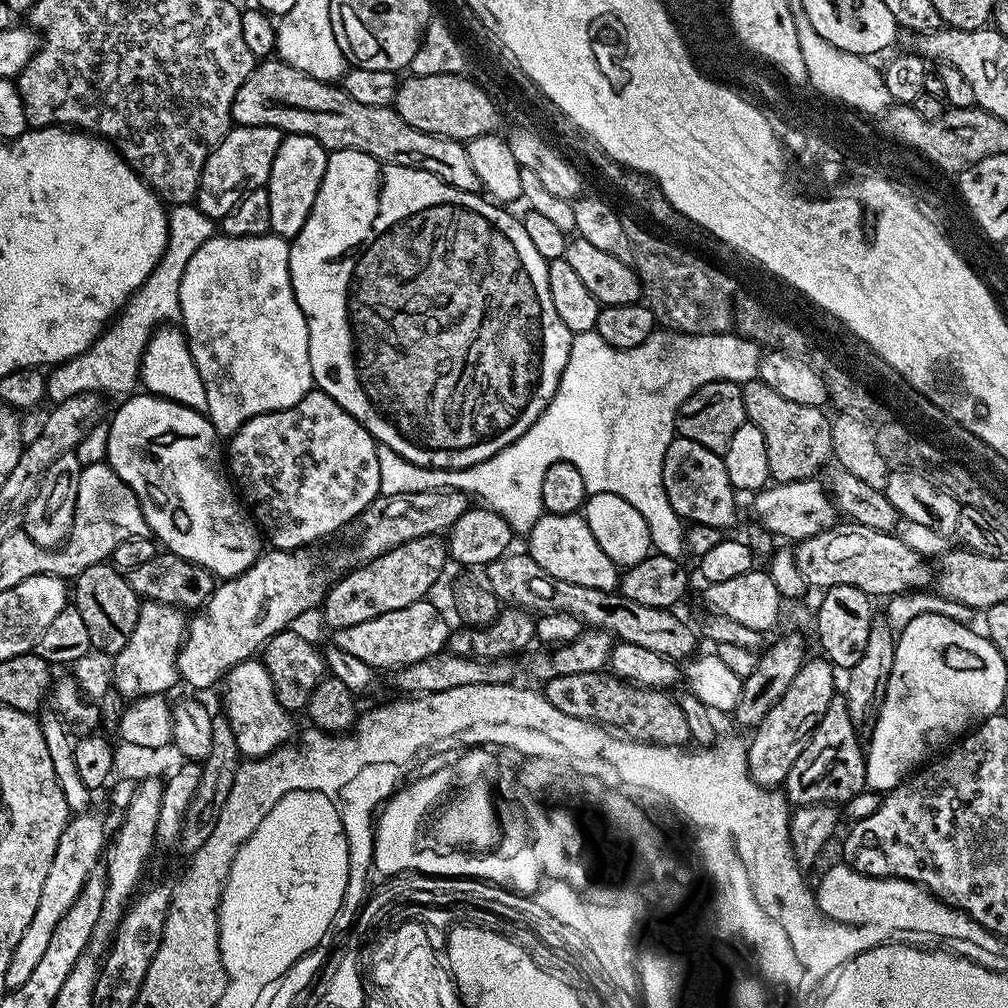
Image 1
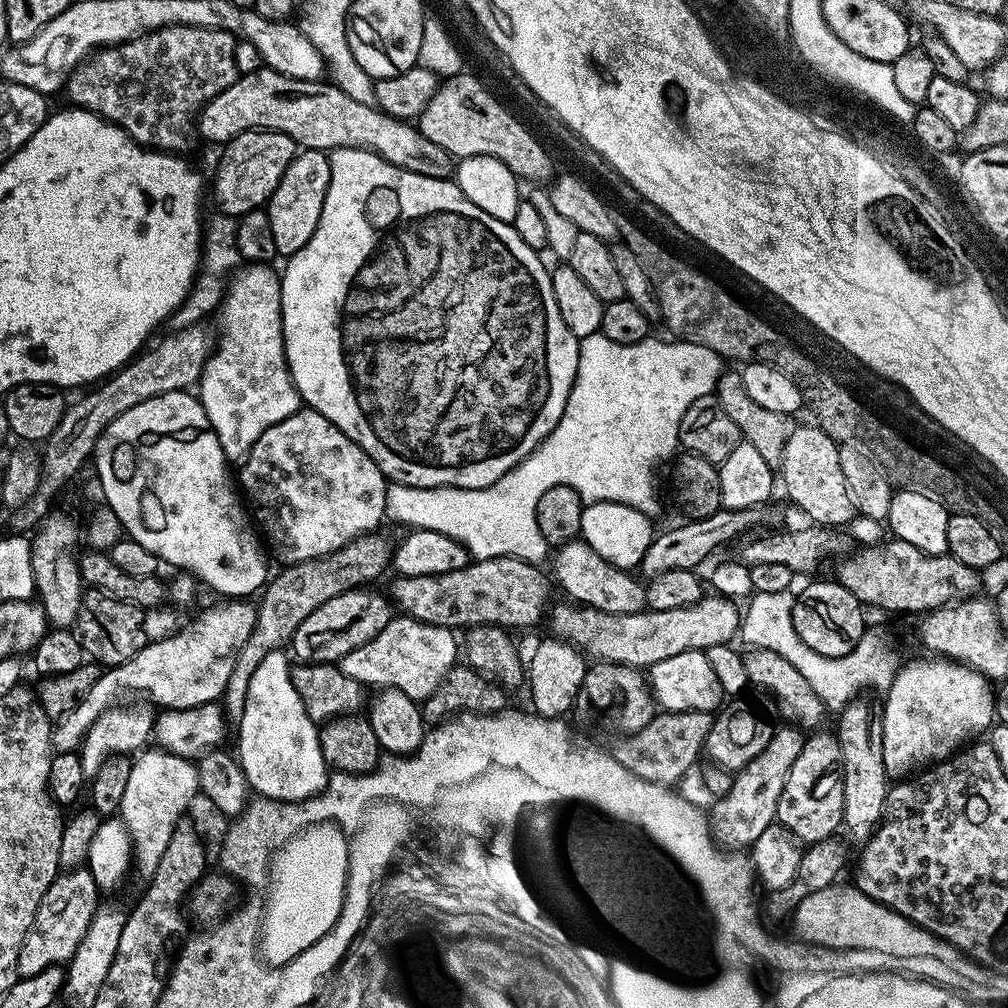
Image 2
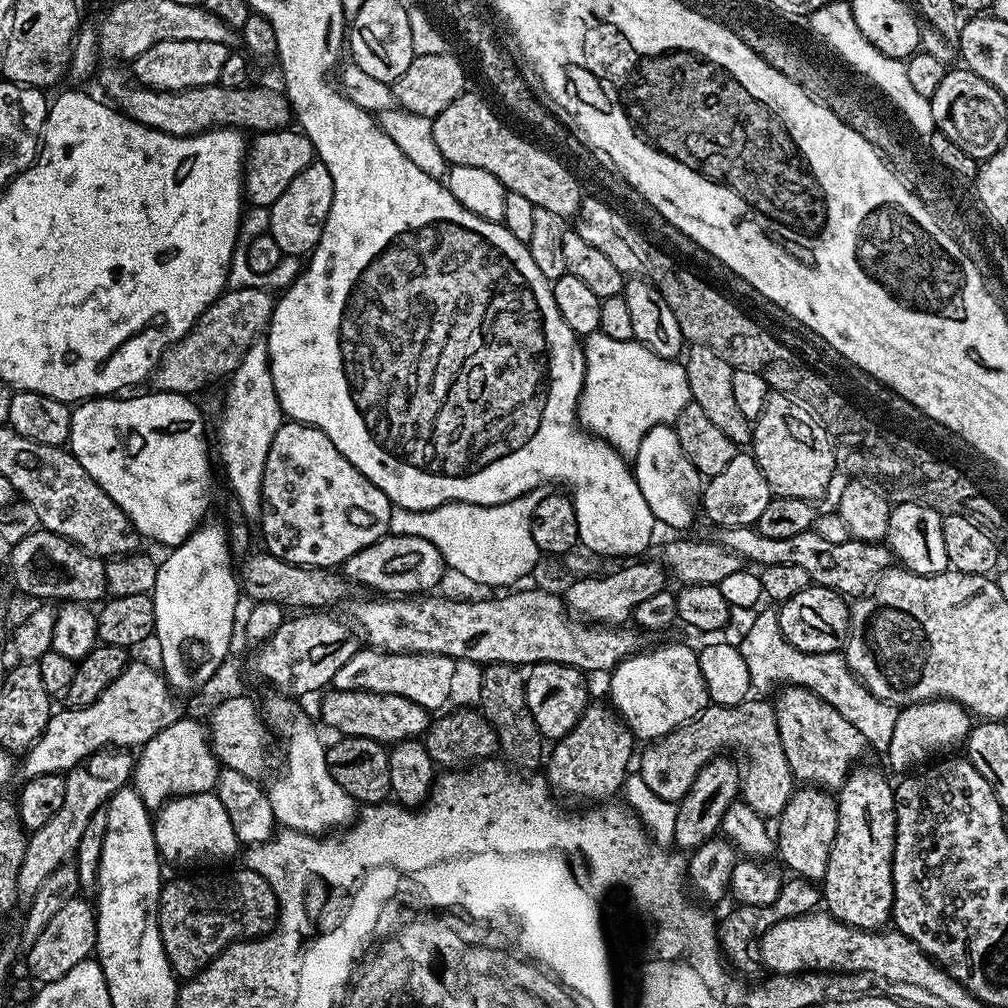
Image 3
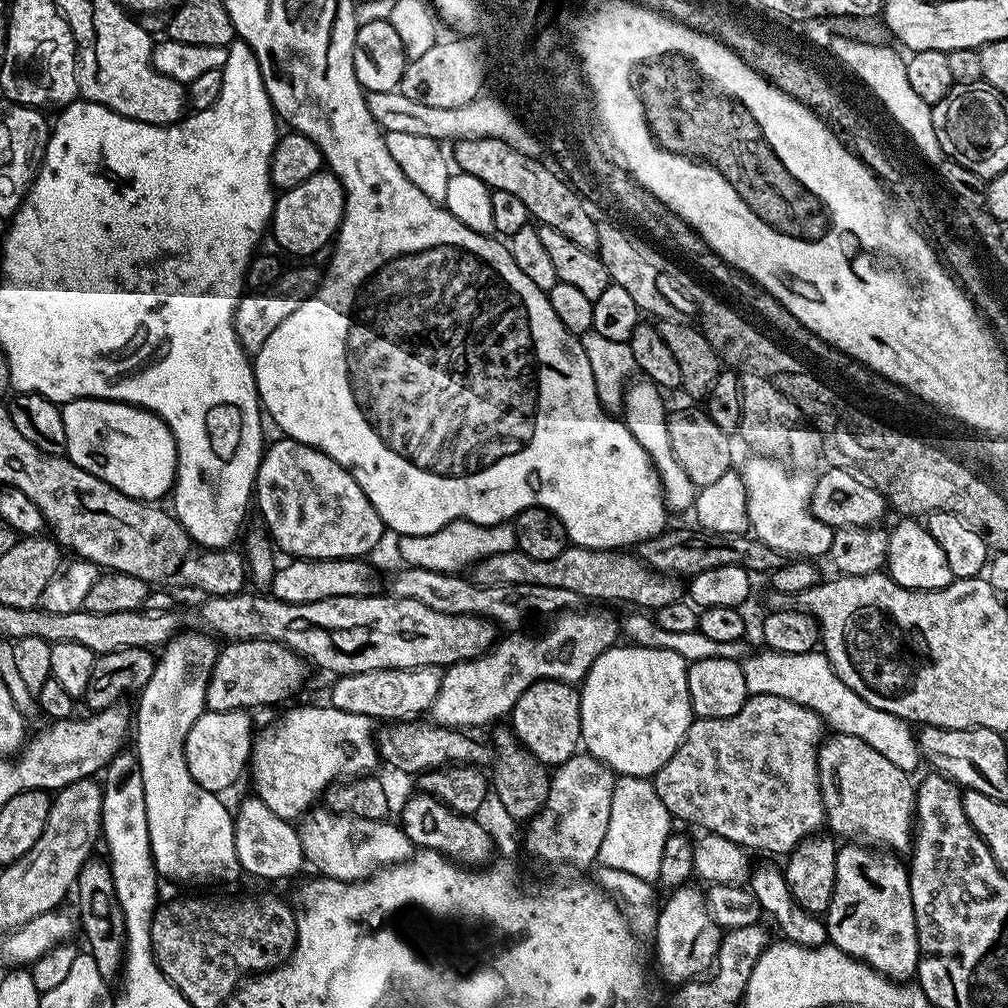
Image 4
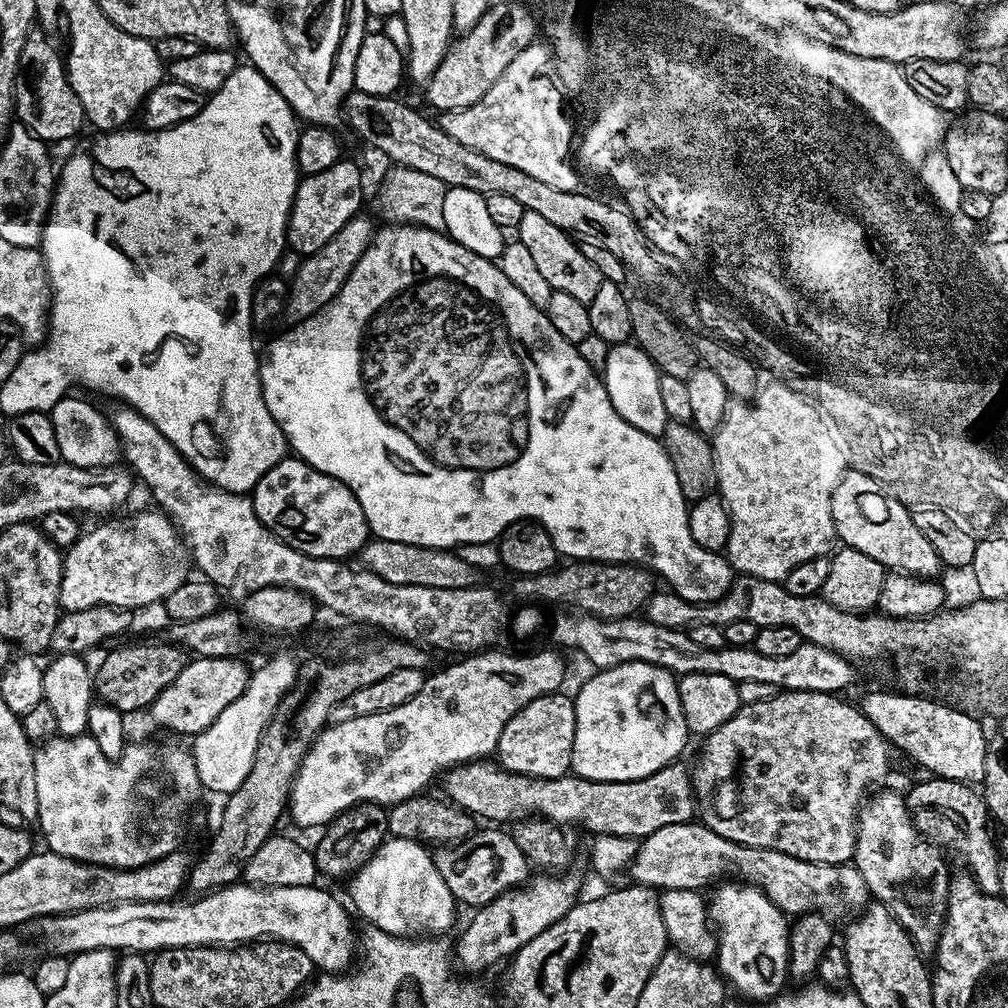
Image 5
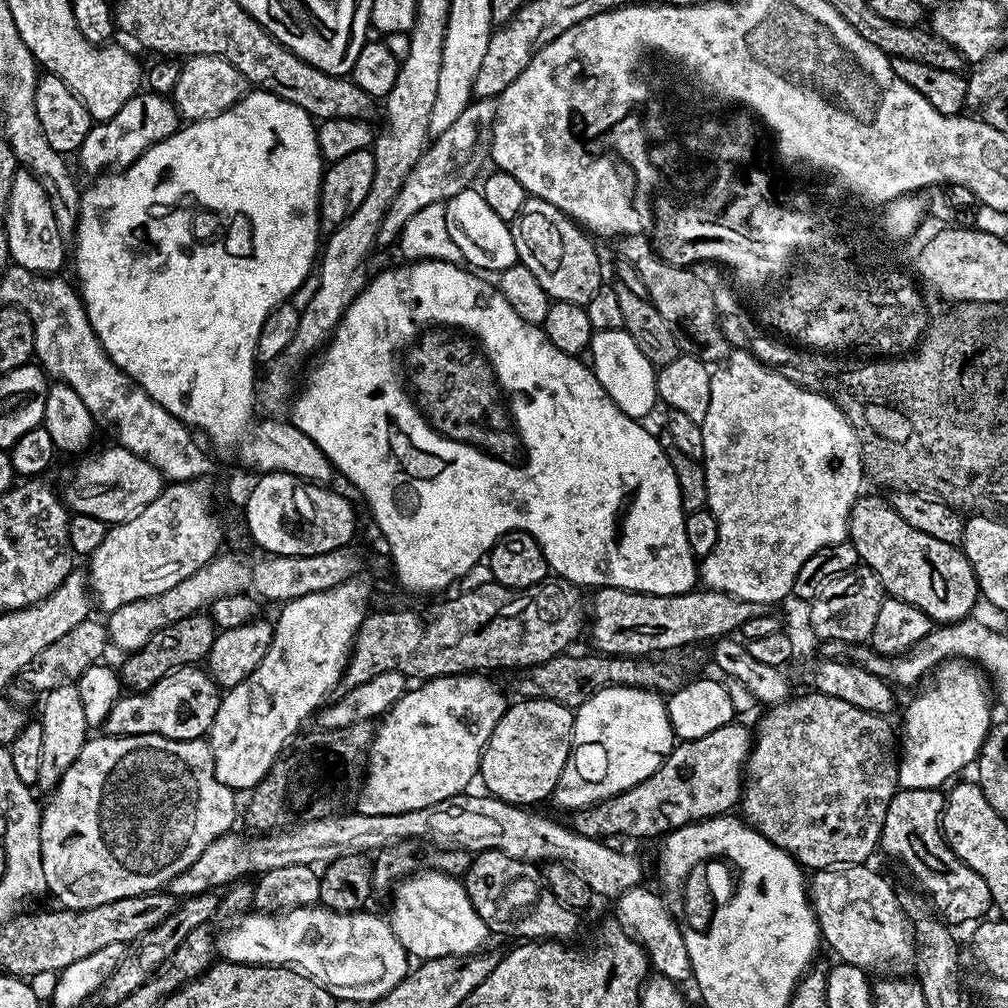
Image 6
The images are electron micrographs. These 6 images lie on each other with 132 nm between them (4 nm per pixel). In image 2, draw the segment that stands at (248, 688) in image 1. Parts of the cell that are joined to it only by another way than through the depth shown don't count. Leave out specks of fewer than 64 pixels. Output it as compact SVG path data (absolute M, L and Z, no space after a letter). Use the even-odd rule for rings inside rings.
M287 651L271 652L250 678L246 706L238 725L238 759L249 789L257 797L285 802L308 800L327 785L330 769L322 758L317 721L306 714L298 690L294 690Z

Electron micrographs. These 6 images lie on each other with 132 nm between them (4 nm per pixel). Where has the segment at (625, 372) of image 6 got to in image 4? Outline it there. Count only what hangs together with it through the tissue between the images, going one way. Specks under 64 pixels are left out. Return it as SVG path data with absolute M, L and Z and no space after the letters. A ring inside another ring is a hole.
M647 378L638 380L629 383L624 393L622 419L628 425L630 434L638 438L638 446L642 446L642 450L646 450L646 454L652 459L652 465L660 475L660 484L664 487L664 503L673 513L684 512L687 508L689 511L695 505L698 489L694 482L690 482L690 474L686 474L682 462L678 462L674 446L670 446L670 430L666 430L669 409L664 408L664 400L660 397L663 396L661 389Z

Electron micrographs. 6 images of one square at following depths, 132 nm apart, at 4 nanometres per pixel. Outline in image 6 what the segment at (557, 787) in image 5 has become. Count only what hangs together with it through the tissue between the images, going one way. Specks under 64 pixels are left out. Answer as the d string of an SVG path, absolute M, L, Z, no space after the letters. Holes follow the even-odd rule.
M739 722L718 726L711 734L693 740L681 740L675 745L662 766L648 780L638 786L620 792L601 804L592 804L589 808L579 809L570 820L571 827L578 834L593 838L612 838L608 836L657 836L678 830L687 824L696 824L699 820L708 820L712 816L731 813L739 805L740 794L744 790L744 769L752 749L753 735L750 728Z

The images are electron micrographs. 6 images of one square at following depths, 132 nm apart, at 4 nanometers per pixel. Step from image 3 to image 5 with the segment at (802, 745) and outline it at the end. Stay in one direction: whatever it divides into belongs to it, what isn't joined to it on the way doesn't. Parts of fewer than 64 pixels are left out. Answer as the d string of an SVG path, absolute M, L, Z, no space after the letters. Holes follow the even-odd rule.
M880 792L866 800L859 805L854 820L854 865L865 879L871 899L894 914L917 948L935 949L940 941L940 928L944 925L944 912L948 909L950 879L950 871L940 857L941 849L916 829L901 793L899 796L896 792Z

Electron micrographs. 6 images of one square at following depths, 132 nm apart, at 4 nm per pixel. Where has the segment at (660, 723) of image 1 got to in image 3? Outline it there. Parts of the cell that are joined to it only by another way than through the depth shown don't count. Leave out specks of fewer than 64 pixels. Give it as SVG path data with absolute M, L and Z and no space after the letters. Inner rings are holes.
M749 698L734 706L709 703L696 719L678 726L661 740L645 743L643 748L644 753L638 756L638 773L662 799L679 802L690 790L698 770L717 756L731 753L731 748L741 761L748 763L743 765L740 777L742 799L758 815L779 818L794 791L790 762L786 762L786 750L782 750L782 738L778 736L776 710L769 701L767 704L764 700Z

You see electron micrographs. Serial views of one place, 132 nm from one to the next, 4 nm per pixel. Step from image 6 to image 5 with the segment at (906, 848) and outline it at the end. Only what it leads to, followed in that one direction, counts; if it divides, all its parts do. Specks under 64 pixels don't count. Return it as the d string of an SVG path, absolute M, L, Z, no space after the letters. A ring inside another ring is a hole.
M924 779L928 780L906 792L908 812L916 829L937 845L953 848L968 863L965 864L967 871L972 873L977 886L986 894L1000 896L1000 853L997 841L992 841L992 832L988 829L990 817L983 795L977 789L975 792L971 783L962 780Z

